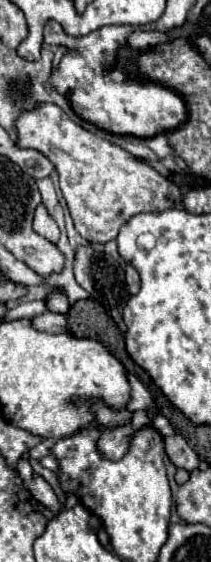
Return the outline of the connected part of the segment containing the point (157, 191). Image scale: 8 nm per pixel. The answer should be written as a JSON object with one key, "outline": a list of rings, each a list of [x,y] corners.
{"outline":[[[50,102],[22,112],[16,118],[18,148],[42,152],[58,170],[60,190],[68,204],[68,212],[80,236],[88,242],[110,242],[118,236],[122,224],[140,212],[164,212],[182,204],[176,184],[160,176],[146,162],[136,160],[126,150],[102,140],[68,118],[68,114]]]}

